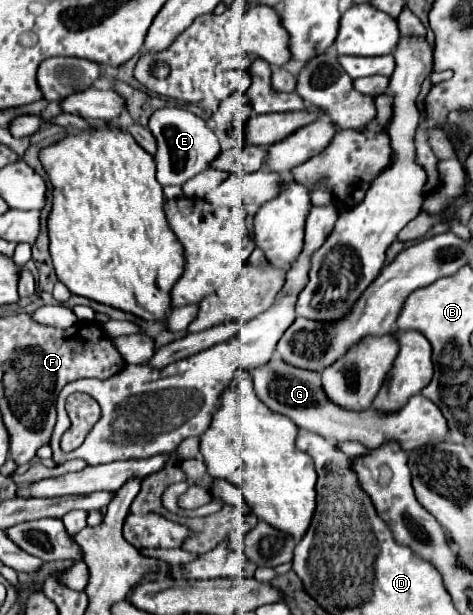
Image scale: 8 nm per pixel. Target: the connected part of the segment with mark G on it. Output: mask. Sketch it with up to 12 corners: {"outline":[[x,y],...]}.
{"outline":[[275,357],[251,373],[273,413],[337,443],[403,449],[445,441],[439,407],[421,393],[381,417],[339,409],[319,373]]}

